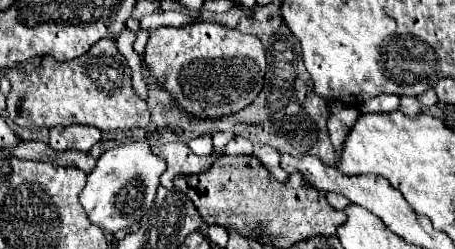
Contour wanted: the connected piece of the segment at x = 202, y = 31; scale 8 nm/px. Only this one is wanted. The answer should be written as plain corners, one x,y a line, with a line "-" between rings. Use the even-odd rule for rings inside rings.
199,21
181,29
159,27
151,31
145,61
161,87
175,97
179,109
195,117
221,117
241,111
259,95
267,57
257,37
219,23

